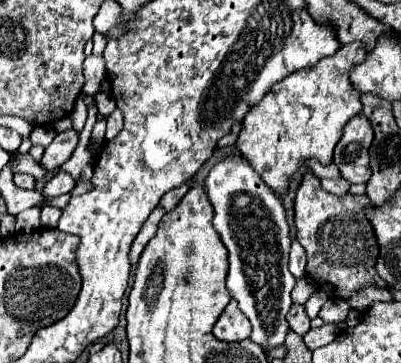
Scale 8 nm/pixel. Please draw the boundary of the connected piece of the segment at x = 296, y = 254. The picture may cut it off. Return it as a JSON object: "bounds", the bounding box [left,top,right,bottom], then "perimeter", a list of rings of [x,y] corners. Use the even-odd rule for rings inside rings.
{"bounds":[289,240,307,278],"perimeter":[[[297,240],[291,242],[289,270],[293,272],[295,278],[305,278],[307,276],[307,272],[305,272],[305,250],[303,250],[303,246]]]}

